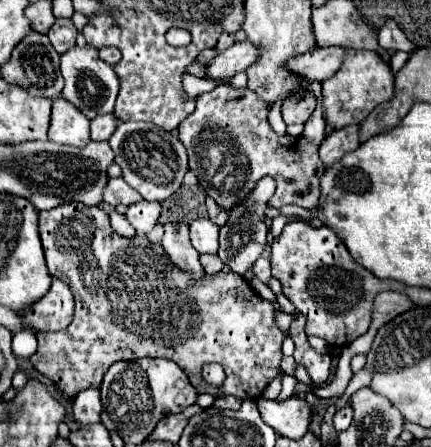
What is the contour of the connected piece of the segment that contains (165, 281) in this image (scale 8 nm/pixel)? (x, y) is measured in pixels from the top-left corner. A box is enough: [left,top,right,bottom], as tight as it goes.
[30,204,284,400]

